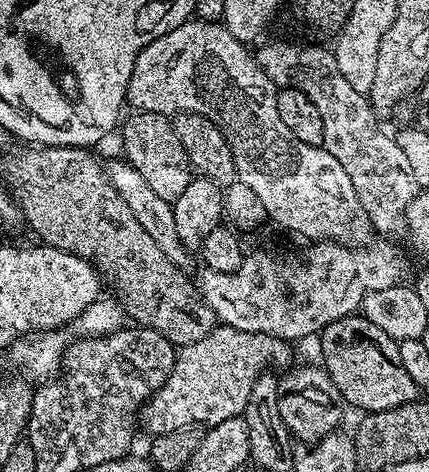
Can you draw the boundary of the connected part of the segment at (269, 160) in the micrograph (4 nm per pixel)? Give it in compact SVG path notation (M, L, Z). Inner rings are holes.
M200 18L186 20L185 23L175 26L175 30L171 30L167 34L155 38L144 50L138 53L134 60L129 84L125 90L128 107L139 112L163 114L170 118L176 116L179 112L203 114L221 128L221 133L225 135L227 142L231 146L231 154L233 155L235 170L237 171L237 180L246 183L247 186L251 186L251 189L255 190L260 201L263 202L266 217L270 221L274 220L279 227L286 228L287 231L294 232L297 236L307 236L309 237L307 239L315 242L318 240L336 240L338 244L347 244L350 246L368 245L371 237L374 235L373 223L369 220L367 210L363 210L363 202L359 202L359 194L355 194L355 186L351 186L351 178L347 178L347 170L343 170L343 166L339 166L339 162L335 158L331 158L331 154L325 147L307 146L307 142L299 142L299 138L295 138L295 134L291 134L291 130L287 130L282 116L279 115L279 106L277 105L277 93L279 89L277 85L271 82L271 78L257 64L254 53L252 51L248 52L245 48L248 47L246 47L242 40L235 38L235 34L231 34L231 30L227 30L224 23Z

